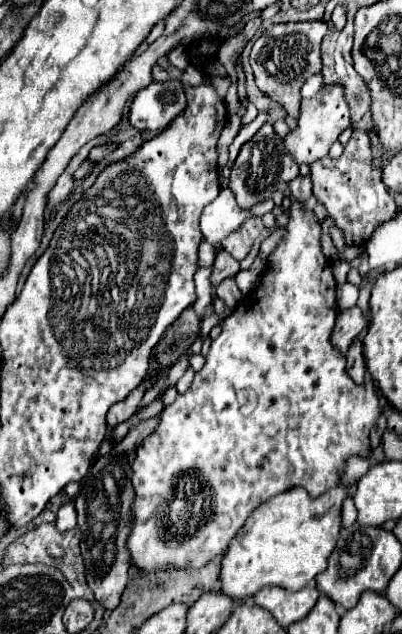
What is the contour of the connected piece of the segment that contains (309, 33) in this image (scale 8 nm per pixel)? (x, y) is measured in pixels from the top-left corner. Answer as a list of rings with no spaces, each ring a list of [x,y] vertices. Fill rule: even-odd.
[[[305,21],[305,23],[277,23],[269,25],[265,33],[255,41],[251,49],[251,67],[255,75],[257,89],[269,99],[279,103],[287,115],[299,117],[301,85],[321,71],[319,45],[327,33],[325,21]]]

